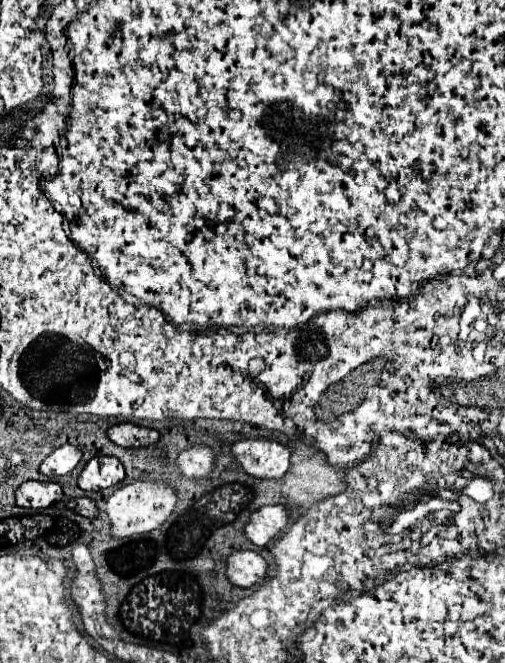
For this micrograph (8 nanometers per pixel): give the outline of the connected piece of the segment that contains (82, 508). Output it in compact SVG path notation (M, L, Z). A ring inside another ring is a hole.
M79 498L79 500L77 500L77 508L75 508L75 512L81 514L81 516L87 516L87 518L95 518L95 516L99 516L99 508L97 508L95 500L91 500L91 498Z

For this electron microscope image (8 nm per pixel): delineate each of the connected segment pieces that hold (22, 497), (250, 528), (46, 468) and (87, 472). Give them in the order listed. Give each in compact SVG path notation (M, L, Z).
M27 480L17 488L15 498L21 508L47 508L63 498L63 488L57 482Z
M285 504L259 508L245 526L247 538L255 546L267 546L289 524L289 510Z
M65 444L61 448L57 448L43 464L41 464L41 474L45 476L63 476L69 474L83 458L83 452L77 446Z
M95 456L87 462L79 476L83 490L105 490L119 484L125 478L125 468L115 456Z

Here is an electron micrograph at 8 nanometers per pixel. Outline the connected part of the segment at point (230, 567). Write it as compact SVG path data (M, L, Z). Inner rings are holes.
M253 550L233 552L227 560L227 578L241 588L251 588L263 582L267 570L269 570L267 560Z

